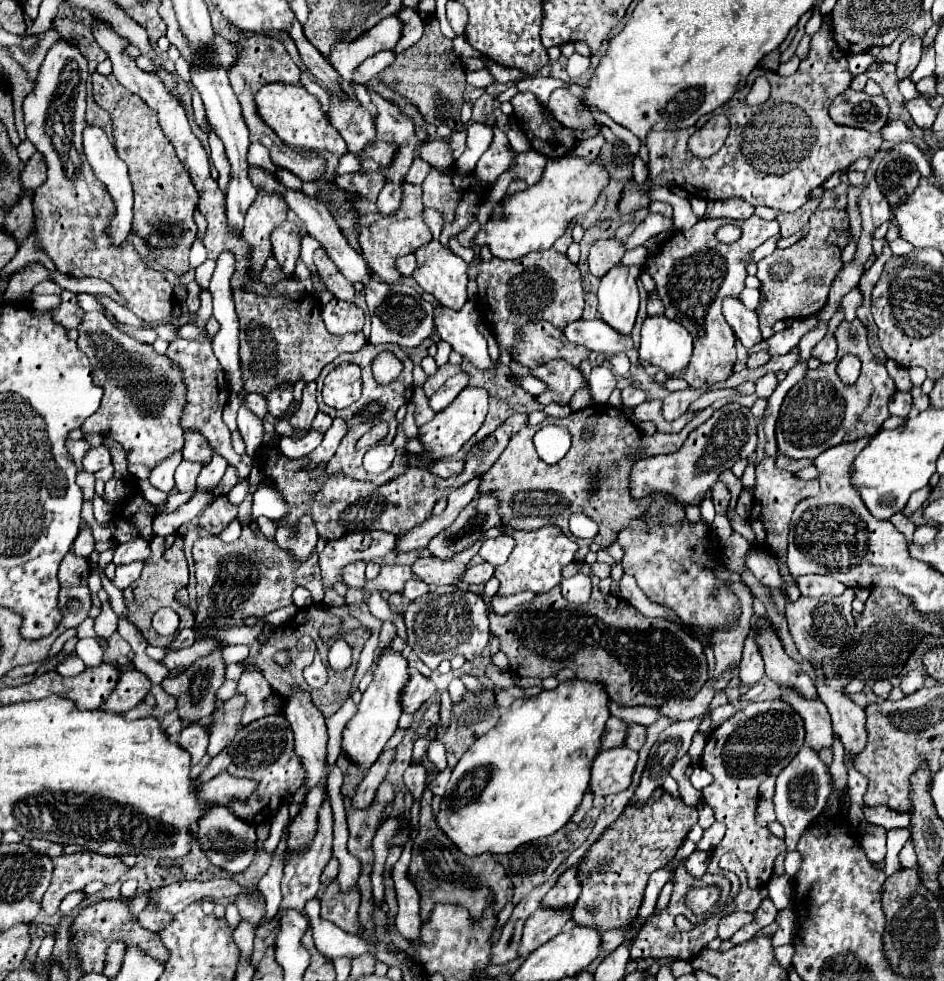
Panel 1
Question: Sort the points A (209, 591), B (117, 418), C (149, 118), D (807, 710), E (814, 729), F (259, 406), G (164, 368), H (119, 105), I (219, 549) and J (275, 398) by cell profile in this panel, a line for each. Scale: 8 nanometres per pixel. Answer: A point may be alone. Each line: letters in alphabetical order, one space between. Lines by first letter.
A I
B G
C H
D E
F
J

